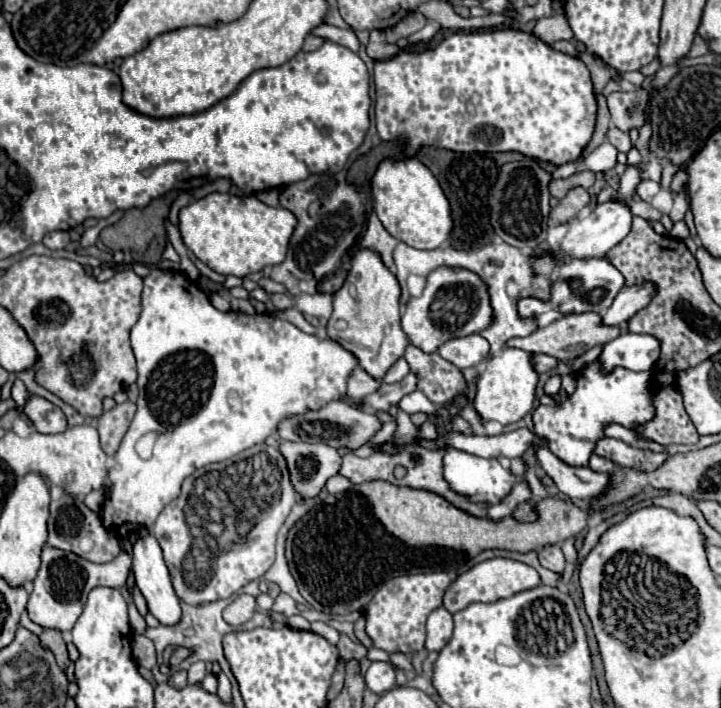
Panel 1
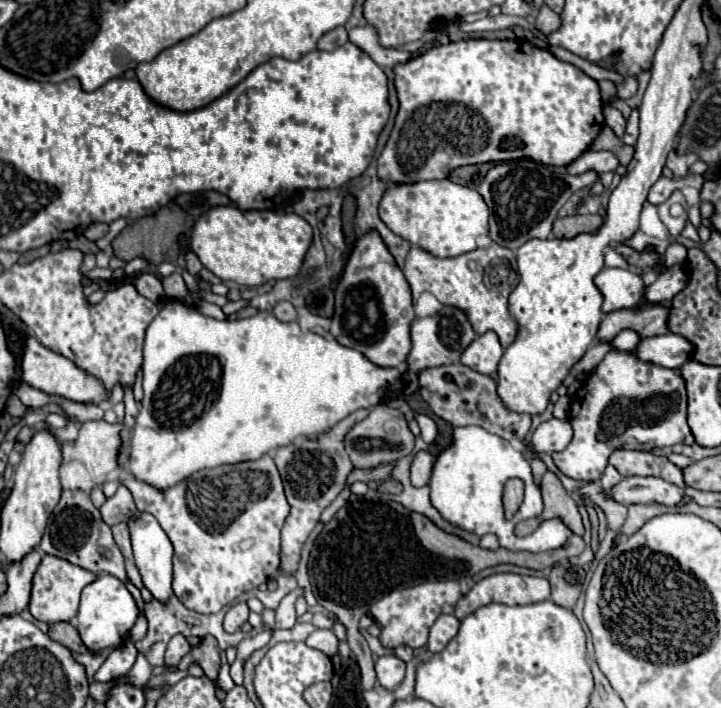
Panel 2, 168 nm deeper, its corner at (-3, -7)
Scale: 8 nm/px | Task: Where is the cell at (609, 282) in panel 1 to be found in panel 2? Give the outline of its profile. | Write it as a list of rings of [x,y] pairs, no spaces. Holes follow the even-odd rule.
[[[602,269],[594,279],[602,293],[602,311],[612,313],[618,309],[630,309],[644,299],[644,281],[632,269]]]

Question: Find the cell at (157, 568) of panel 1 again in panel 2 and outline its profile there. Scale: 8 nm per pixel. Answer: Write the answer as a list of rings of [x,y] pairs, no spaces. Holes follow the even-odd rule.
[[[136,511],[130,517],[128,527],[130,527],[132,549],[134,549],[134,561],[142,575],[144,585],[150,589],[154,599],[166,601],[172,595],[172,543],[168,539],[168,535],[164,533],[164,529],[160,527],[160,523],[154,515],[142,513],[142,511]]]

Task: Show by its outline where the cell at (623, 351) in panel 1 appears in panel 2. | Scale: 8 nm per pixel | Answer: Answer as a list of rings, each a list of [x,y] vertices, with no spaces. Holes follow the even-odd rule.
[[[678,333],[646,337],[636,349],[636,353],[644,357],[644,361],[656,361],[656,365],[664,365],[668,369],[678,369],[680,365],[684,365],[692,357],[692,351],[692,341]]]

